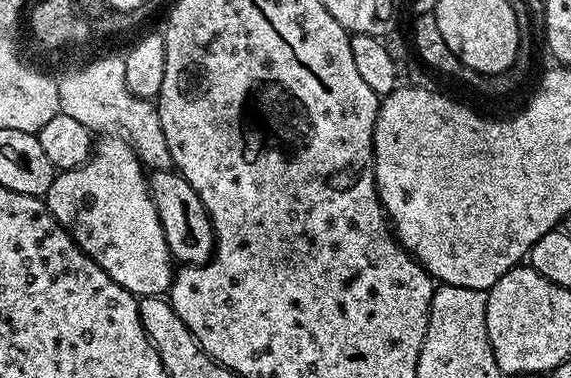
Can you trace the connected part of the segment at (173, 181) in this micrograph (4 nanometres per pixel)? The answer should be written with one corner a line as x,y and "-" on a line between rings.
177,171
151,172
148,177
148,184
150,187
150,198
154,200
154,206
158,212
158,222
164,231
164,239
170,248
171,258
175,262
182,261
178,263
181,263
183,266
205,265
214,255
214,224
210,222
210,216
200,199
200,195
196,195
196,191
192,191
190,184

